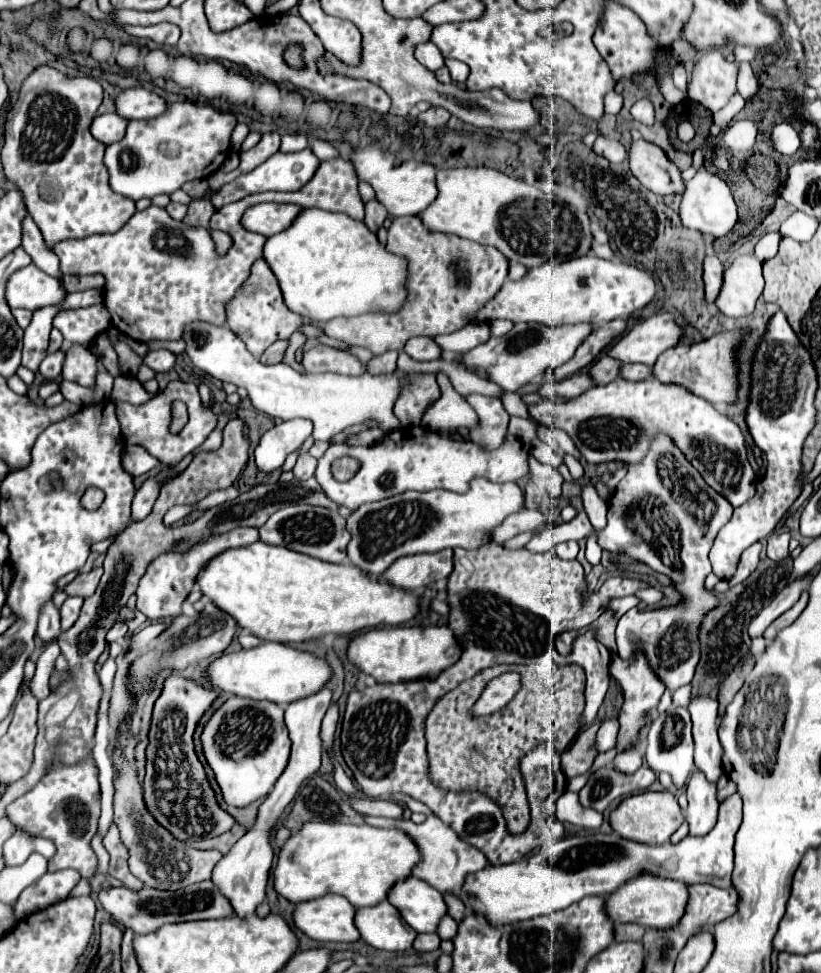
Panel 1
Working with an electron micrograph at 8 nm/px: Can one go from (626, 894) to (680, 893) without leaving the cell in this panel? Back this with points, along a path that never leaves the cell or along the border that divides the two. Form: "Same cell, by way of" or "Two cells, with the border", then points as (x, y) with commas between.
Same cell, by way of (654, 900)

